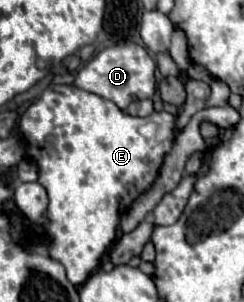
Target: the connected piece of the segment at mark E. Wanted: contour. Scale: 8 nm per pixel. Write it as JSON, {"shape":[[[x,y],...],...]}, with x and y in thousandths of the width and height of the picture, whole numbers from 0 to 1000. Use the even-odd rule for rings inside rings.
{"shape":[[[205,278],[205,285],[172,305],[172,318],[164,318],[156,331],[139,331],[139,338],[115,351],[115,364],[98,371],[98,384],[82,391],[82,430],[90,430],[90,444],[98,444],[98,457],[107,457],[107,477],[115,477],[115,517],[139,523],[139,536],[148,536],[156,556],[164,556],[164,589],[156,589],[156,603],[189,623],[197,656],[205,656],[205,675],[197,675],[197,735],[205,735],[205,742],[189,748],[189,762],[197,762],[189,775],[205,781],[205,848],[213,848],[221,861],[238,861],[238,868],[270,887],[279,927],[287,927],[303,947],[328,947],[328,940],[402,887],[418,848],[426,848],[434,828],[451,821],[451,801],[467,801],[475,768],[484,768],[484,742],[492,742],[492,702],[508,702],[582,636],[598,636],[598,629],[631,609],[631,596],[639,596],[639,583],[648,583],[648,563],[656,563],[656,550],[664,550],[664,530],[672,530],[672,517],[697,503],[705,470],[713,470],[713,457],[721,457],[721,391],[713,391],[705,377],[689,377],[689,371],[631,371],[631,377],[615,377],[615,384],[598,384],[598,391],[549,391],[549,384],[516,377],[508,364],[492,364],[484,351],[467,351],[467,338],[426,331],[426,325],[410,325],[410,318],[393,318],[393,311],[369,311],[369,305],[320,298],[320,291],[303,291],[303,285],[270,285],[270,278]]]}

